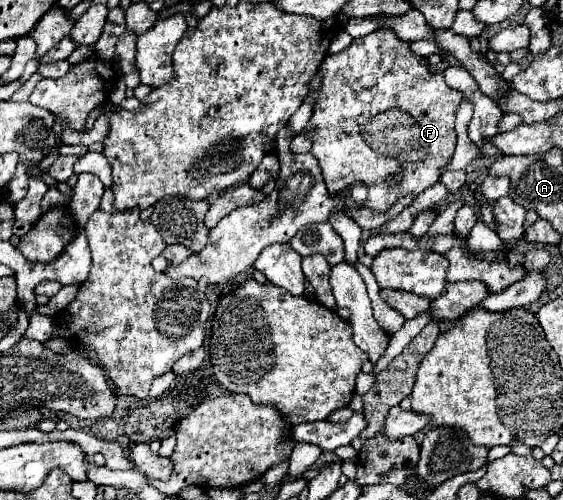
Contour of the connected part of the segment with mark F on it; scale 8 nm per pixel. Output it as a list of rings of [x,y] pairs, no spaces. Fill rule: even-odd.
[[[379,29],[353,39],[347,49],[325,57],[321,65],[323,85],[313,111],[315,115],[303,127],[313,139],[311,153],[319,161],[327,189],[331,189],[329,193],[339,197],[347,189],[363,185],[367,189],[367,201],[363,207],[377,213],[387,213],[401,197],[417,197],[435,185],[449,165],[457,143],[453,123],[455,109],[463,95],[451,89],[441,73],[431,73],[423,65],[421,57],[409,53],[407,47],[409,43],[401,41],[393,31]],[[387,111],[397,111],[397,115],[379,117]],[[391,177],[399,177],[399,185],[391,185]]]

